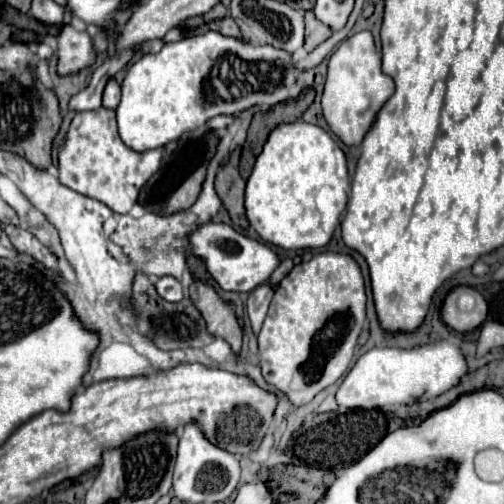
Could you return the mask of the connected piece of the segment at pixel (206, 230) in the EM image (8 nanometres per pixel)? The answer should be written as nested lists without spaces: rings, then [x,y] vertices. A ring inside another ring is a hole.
[[[220,221],[202,223],[198,225],[198,229],[190,231],[188,233],[188,253],[204,261],[208,273],[224,291],[236,291],[236,293],[252,291],[254,287],[268,281],[268,277],[280,263],[276,253],[268,245],[252,237],[246,237],[234,231],[230,225],[220,223]]]

